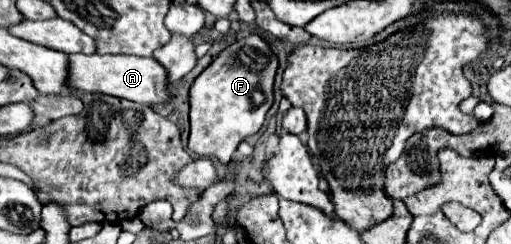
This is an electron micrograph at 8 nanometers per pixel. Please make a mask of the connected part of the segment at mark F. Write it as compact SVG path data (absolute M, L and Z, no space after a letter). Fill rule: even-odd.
M248 35L226 47L190 87L190 151L228 163L236 147L258 133L274 101L272 85L278 59L260 35Z

